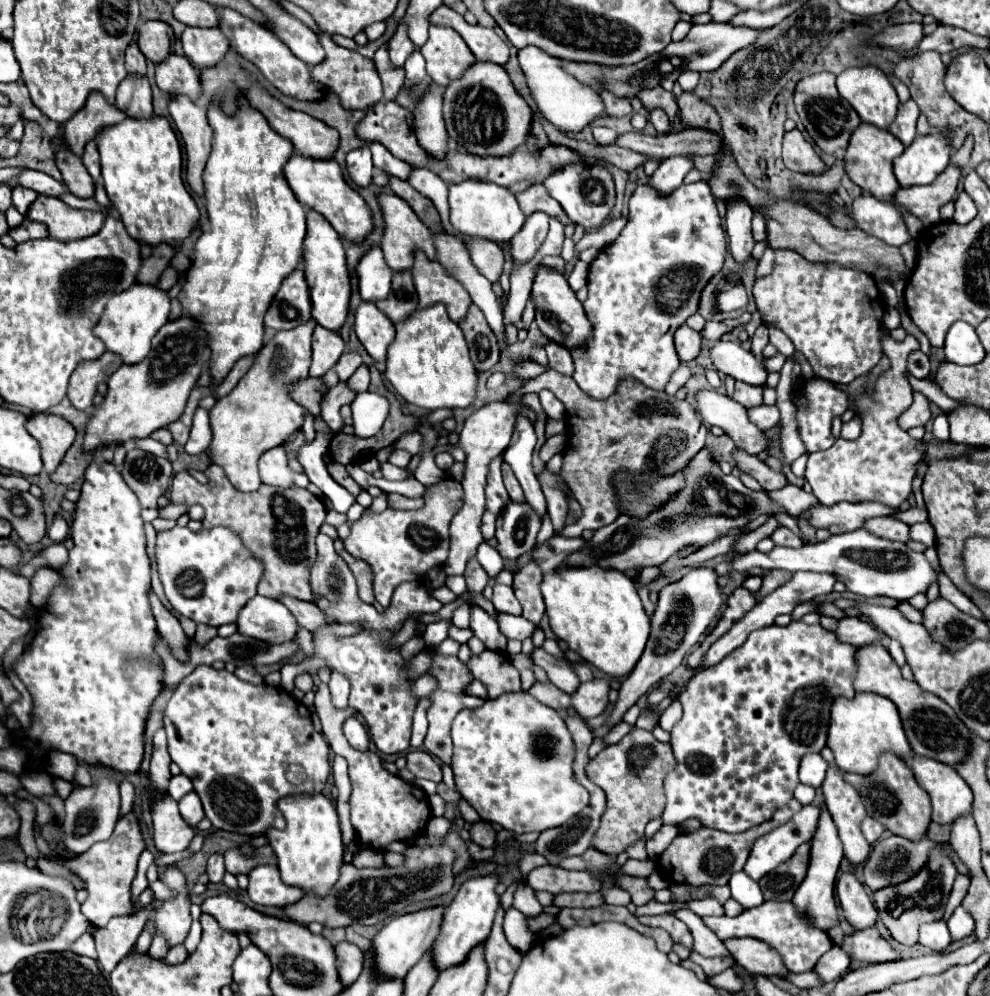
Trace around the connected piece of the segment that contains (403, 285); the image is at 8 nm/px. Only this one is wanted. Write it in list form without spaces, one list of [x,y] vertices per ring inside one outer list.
[[[404,270],[404,272],[394,274],[392,290],[390,290],[388,298],[378,300],[376,306],[396,324],[414,312],[414,308],[418,306],[416,300],[418,300],[418,296],[416,296],[416,290],[412,284],[410,270]]]

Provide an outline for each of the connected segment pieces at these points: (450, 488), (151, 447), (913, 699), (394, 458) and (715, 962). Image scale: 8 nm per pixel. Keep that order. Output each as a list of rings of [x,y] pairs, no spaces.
[[[444,478],[436,486],[426,488],[424,506],[420,510],[392,510],[392,508],[386,508],[380,514],[364,510],[362,518],[356,520],[350,526],[350,534],[348,534],[348,538],[344,538],[344,548],[354,558],[364,560],[364,562],[370,564],[370,568],[374,572],[374,596],[384,608],[390,604],[392,592],[396,590],[398,584],[414,582],[414,580],[424,582],[426,580],[424,576],[432,568],[444,566],[444,560],[448,558],[448,546],[450,546],[450,542],[448,542],[448,538],[450,538],[448,536],[448,526],[450,526],[452,516],[458,512],[460,504],[462,504],[462,486],[460,486],[460,482],[456,482],[452,478]]]
[[[152,438],[136,440],[136,442],[132,442],[132,446],[140,448],[140,450],[146,450],[146,452],[150,452],[150,454],[154,454],[154,456],[164,456],[164,446],[162,446],[160,442],[152,440]]]
[[[864,644],[856,652],[856,676],[854,676],[854,690],[856,692],[874,692],[880,696],[890,698],[902,718],[902,726],[906,732],[906,738],[910,742],[910,748],[918,756],[926,756],[950,766],[956,766],[970,748],[970,730],[962,724],[962,720],[944,704],[938,696],[924,692],[914,680],[904,680],[900,674],[900,668],[888,654],[888,650],[880,644]]]
[[[398,448],[390,454],[390,462],[396,464],[398,468],[406,468],[408,462],[410,462],[410,458],[412,458],[410,452],[406,452],[406,450],[398,450]]]
[[[692,952],[692,954],[690,954],[690,960],[696,962],[698,966],[702,966],[702,970],[706,972],[708,978],[714,976],[714,974],[720,974],[720,972],[726,970],[726,968],[732,968],[732,966],[734,966],[734,958],[732,958],[732,956],[730,956],[730,958],[728,958],[728,956],[718,956],[718,958],[706,960],[706,958],[702,958],[700,954]]]

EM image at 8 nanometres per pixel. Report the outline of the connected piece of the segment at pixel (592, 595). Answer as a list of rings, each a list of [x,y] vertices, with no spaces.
[[[602,568],[546,572],[542,596],[552,632],[564,640],[570,650],[612,678],[628,676],[634,670],[650,634],[650,618],[628,576],[622,572],[602,572]]]

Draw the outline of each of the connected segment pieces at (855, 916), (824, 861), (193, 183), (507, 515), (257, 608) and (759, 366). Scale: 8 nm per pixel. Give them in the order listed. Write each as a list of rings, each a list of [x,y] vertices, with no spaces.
[[[850,872],[840,874],[836,882],[836,898],[844,912],[844,918],[854,926],[854,930],[872,928],[876,924],[876,906],[870,900],[864,884],[858,882]]]
[[[820,804],[820,818],[818,818],[818,828],[814,832],[814,838],[810,842],[812,850],[810,850],[810,866],[808,866],[808,874],[804,878],[804,882],[800,884],[800,888],[794,894],[794,904],[822,930],[828,930],[830,926],[838,924],[838,908],[836,908],[836,900],[834,900],[834,882],[836,882],[836,872],[842,860],[842,844],[836,832],[836,826],[832,822],[832,816],[828,814],[826,806]]]
[[[172,96],[168,100],[168,112],[184,140],[188,184],[198,196],[204,196],[202,172],[212,150],[212,128],[207,122],[206,110],[188,96]]]
[[[508,504],[496,526],[498,554],[504,560],[516,560],[518,556],[530,552],[536,546],[540,526],[540,518],[532,512],[532,508],[528,508],[528,504]]]
[[[258,594],[240,610],[236,626],[242,636],[250,636],[270,644],[294,640],[298,632],[296,618],[282,602],[262,598]]]
[[[720,340],[712,350],[712,362],[714,368],[722,374],[730,374],[732,378],[752,384],[752,386],[764,386],[768,378],[768,370],[764,362],[756,360],[752,352],[746,352],[738,342],[726,342]]]

